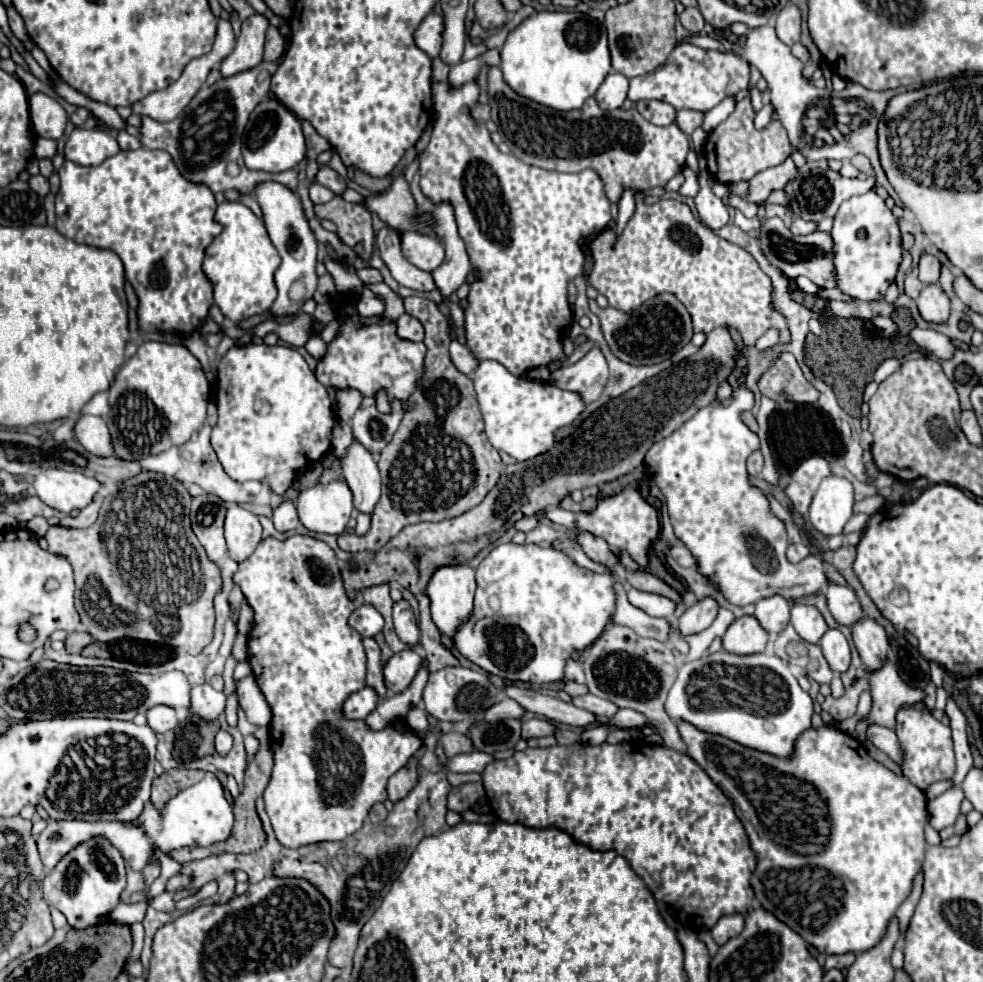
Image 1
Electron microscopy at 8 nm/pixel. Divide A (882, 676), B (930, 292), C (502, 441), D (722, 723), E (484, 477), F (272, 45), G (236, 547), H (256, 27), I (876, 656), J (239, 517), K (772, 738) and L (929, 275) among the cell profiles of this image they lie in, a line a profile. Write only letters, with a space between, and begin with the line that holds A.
A
B
C
D K
E
F
G J
H
I
L

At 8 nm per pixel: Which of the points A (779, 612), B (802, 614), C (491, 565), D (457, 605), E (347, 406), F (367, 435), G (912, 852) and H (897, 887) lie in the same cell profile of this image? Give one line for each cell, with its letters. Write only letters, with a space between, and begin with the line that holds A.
A
B
C
D
E
F
G H

